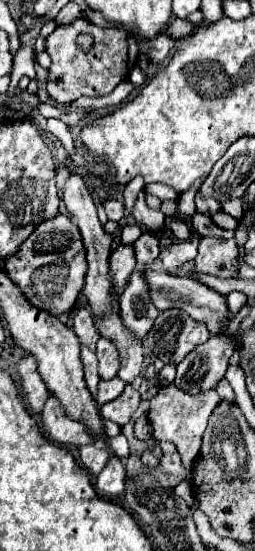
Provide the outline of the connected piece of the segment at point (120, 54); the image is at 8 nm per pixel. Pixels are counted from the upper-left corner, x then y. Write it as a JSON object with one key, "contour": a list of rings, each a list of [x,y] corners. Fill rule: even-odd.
{"contour":[[[76,19],[70,25],[58,25],[56,31],[46,39],[46,51],[52,57],[52,65],[48,69],[48,93],[54,101],[66,105],[76,101],[82,95],[98,97],[108,95],[114,91],[114,87],[124,81],[138,59],[138,43],[136,39],[124,31],[114,27],[100,27],[90,23],[88,19]],[[78,33],[90,33],[94,37],[94,49],[90,53],[82,53],[76,49],[76,35]]]}

